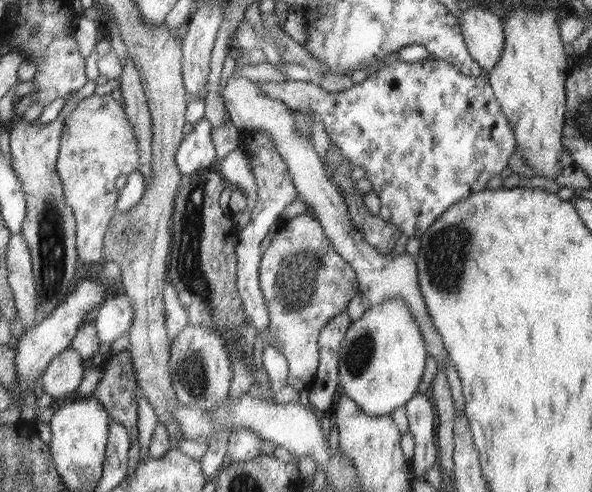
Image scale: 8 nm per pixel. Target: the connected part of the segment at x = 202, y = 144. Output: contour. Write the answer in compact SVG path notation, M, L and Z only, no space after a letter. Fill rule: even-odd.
M202 119L193 125L191 132L180 143L175 160L184 176L217 165L212 129L211 122Z

